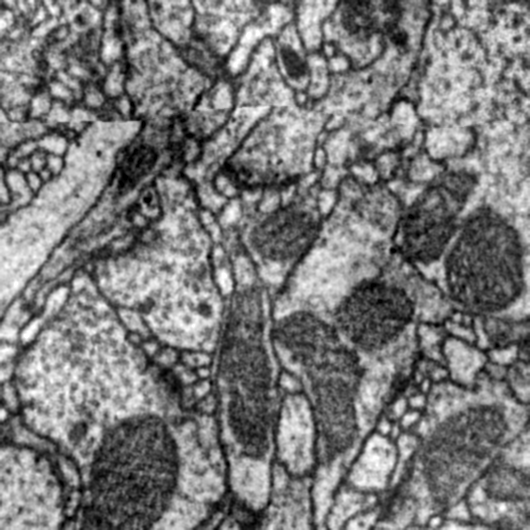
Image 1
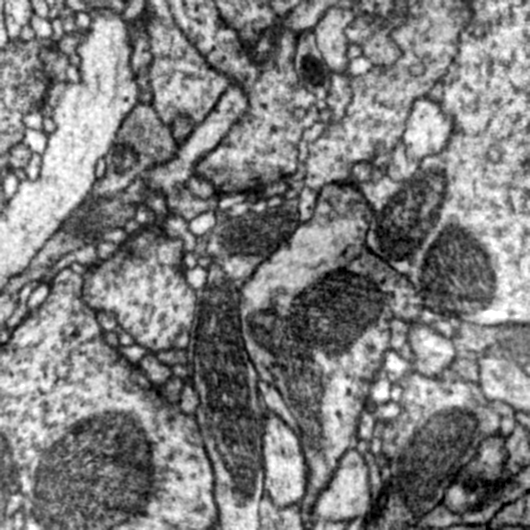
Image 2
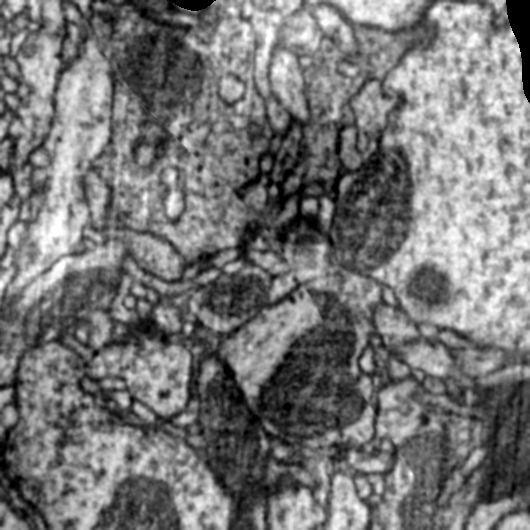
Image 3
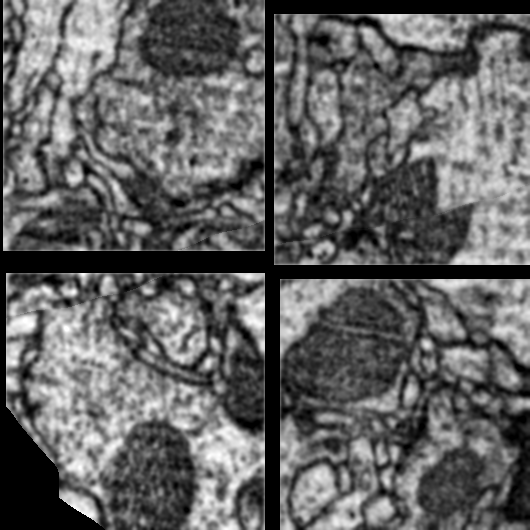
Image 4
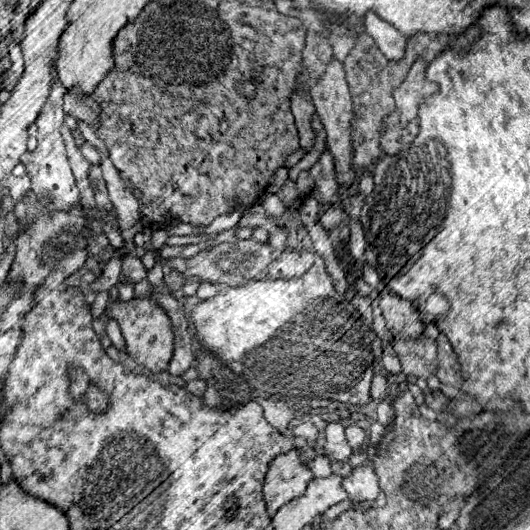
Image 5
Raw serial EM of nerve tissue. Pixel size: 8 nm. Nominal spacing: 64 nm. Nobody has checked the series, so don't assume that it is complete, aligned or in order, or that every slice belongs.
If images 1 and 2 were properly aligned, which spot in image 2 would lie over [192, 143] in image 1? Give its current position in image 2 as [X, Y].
[173, 143]

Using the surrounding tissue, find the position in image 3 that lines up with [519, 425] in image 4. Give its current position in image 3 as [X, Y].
[472, 411]

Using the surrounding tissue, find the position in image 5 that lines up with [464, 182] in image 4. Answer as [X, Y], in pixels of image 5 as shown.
[482, 159]

